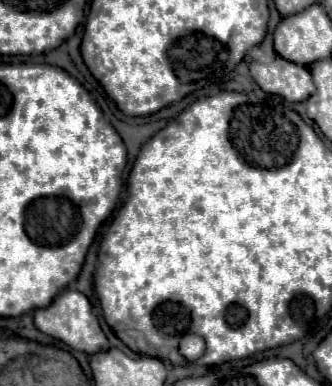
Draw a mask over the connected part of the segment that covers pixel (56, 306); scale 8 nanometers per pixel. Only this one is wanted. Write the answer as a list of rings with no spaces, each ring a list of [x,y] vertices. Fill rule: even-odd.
[[[63,290],[47,308],[35,310],[35,326],[39,332],[57,338],[71,346],[73,350],[85,352],[85,354],[95,354],[95,352],[105,352],[109,348],[109,342],[97,322],[97,318],[91,312],[91,304],[85,294],[77,290]]]

